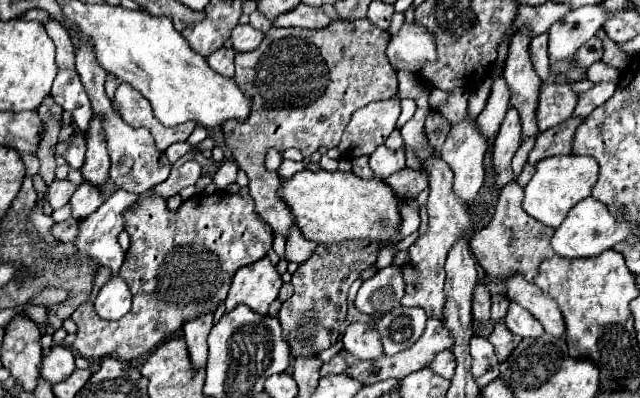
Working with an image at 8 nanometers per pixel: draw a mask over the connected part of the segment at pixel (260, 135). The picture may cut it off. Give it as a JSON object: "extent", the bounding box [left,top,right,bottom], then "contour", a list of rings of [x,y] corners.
{"extent":[222,18,398,236],"contour":[[[362,18],[362,20],[352,20],[352,22],[340,22],[340,20],[336,20],[336,22],[332,22],[328,28],[324,28],[324,30],[306,30],[306,28],[276,28],[276,26],[272,26],[266,34],[264,34],[264,40],[262,40],[262,44],[260,44],[260,48],[256,48],[256,50],[252,50],[252,52],[238,52],[236,54],[236,76],[234,76],[234,80],[236,80],[236,84],[242,88],[242,92],[246,92],[250,98],[252,98],[252,110],[250,110],[250,116],[244,120],[244,122],[240,122],[240,120],[226,120],[226,124],[222,124],[222,132],[224,132],[224,140],[226,140],[226,146],[232,150],[232,154],[234,154],[234,160],[240,164],[240,168],[248,174],[248,178],[250,178],[250,184],[248,184],[248,188],[250,188],[250,196],[254,198],[254,202],[256,202],[256,212],[262,216],[262,220],[266,220],[270,226],[272,226],[272,230],[276,232],[276,234],[280,234],[280,236],[288,236],[288,230],[294,226],[294,216],[292,216],[292,212],[290,212],[290,208],[286,206],[286,202],[280,198],[280,185],[281,181],[276,172],[268,172],[266,168],[264,168],[264,158],[266,158],[266,152],[270,150],[270,148],[276,148],[278,152],[284,152],[284,150],[288,150],[288,148],[298,148],[300,152],[302,152],[302,156],[304,158],[310,158],[314,152],[318,152],[320,148],[334,148],[334,146],[338,146],[340,144],[340,136],[342,136],[342,132],[344,132],[344,128],[346,128],[346,124],[350,122],[350,116],[358,110],[358,108],[362,108],[362,106],[366,106],[366,104],[370,104],[370,102],[376,102],[376,100],[386,100],[386,98],[392,98],[396,92],[398,92],[398,80],[396,80],[396,70],[388,64],[388,60],[386,60],[386,56],[384,56],[384,48],[386,48],[386,44],[388,44],[388,40],[390,40],[390,34],[386,32],[386,30],[382,30],[382,28],[376,28],[374,24],[370,24],[370,20],[368,18]]]}

